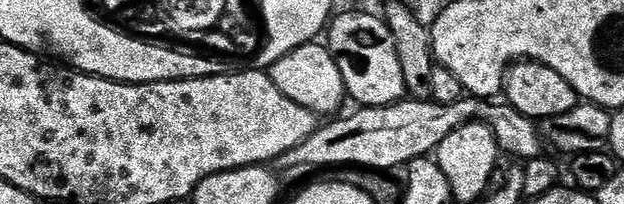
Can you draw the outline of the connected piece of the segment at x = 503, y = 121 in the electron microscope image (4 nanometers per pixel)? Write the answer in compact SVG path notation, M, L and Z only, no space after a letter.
M406 97L397 103L382 107L353 109L350 115L342 114L307 137L295 149L283 153L275 161L278 172L293 171L296 167L333 167L350 165L382 173L392 172L392 167L404 168L417 159L432 156L443 137L455 133L468 123L485 123L495 137L498 148L520 161L542 158L543 140L538 124L504 101L490 101L476 97L463 97L451 105L434 103L432 99Z

